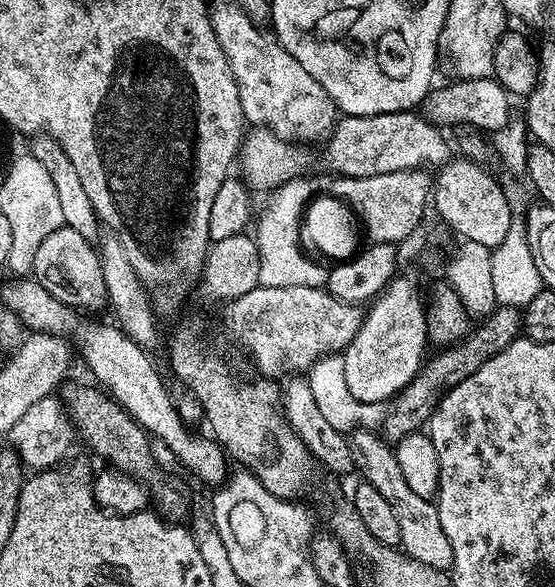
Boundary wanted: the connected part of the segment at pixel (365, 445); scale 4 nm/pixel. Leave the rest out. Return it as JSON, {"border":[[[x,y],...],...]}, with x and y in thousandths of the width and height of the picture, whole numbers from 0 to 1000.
{"border":[[[638,731],[627,744],[631,770],[636,773],[640,799],[652,819],[668,828],[677,828],[679,835],[692,843],[692,850],[699,852],[701,862],[706,864],[708,876],[715,881],[721,894],[723,927],[721,935],[748,956],[759,957],[762,963],[780,964],[782,969],[807,973],[814,961],[814,930],[809,928],[809,917],[804,915],[795,898],[793,876],[789,860],[778,852],[759,848],[757,843],[746,840],[737,830],[737,821],[730,818],[730,807],[715,789],[710,765],[670,731]]]}

